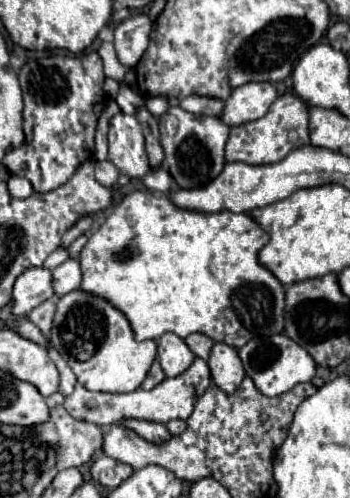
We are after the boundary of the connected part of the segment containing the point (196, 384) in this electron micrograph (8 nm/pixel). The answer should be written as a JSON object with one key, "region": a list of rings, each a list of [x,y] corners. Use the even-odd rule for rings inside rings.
{"region":[[[196,359],[182,375],[172,377],[172,379],[164,379],[162,383],[158,383],[150,391],[136,389],[132,393],[92,393],[78,383],[74,393],[66,397],[64,407],[74,419],[90,421],[90,423],[96,423],[100,427],[118,423],[118,421],[122,421],[122,417],[168,423],[172,419],[188,419],[190,413],[194,411],[198,397],[202,397],[202,393],[208,389],[210,383],[212,383],[212,375],[210,375],[208,363],[204,359]]]}

